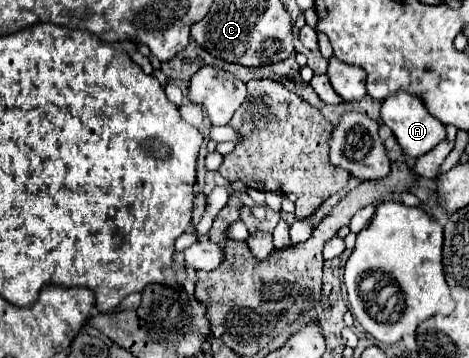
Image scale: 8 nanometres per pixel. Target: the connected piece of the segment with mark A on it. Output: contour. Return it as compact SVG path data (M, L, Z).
M397 91L383 101L381 121L393 131L393 135L397 137L397 143L403 147L403 153L411 159L417 159L417 157L429 153L435 145L439 145L445 139L445 125L441 121L437 121L425 109L425 105L419 97L409 95L407 91Z

